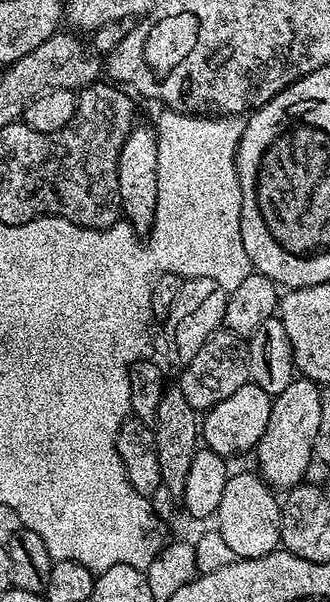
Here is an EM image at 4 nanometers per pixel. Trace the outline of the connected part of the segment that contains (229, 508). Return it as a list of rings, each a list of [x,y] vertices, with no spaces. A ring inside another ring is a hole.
[[[239,471],[230,476],[227,488],[221,497],[217,512],[217,530],[225,539],[225,544],[233,549],[240,559],[256,559],[270,555],[280,546],[281,517],[283,508],[280,500],[275,500],[276,492],[268,487],[263,476],[251,471]]]

